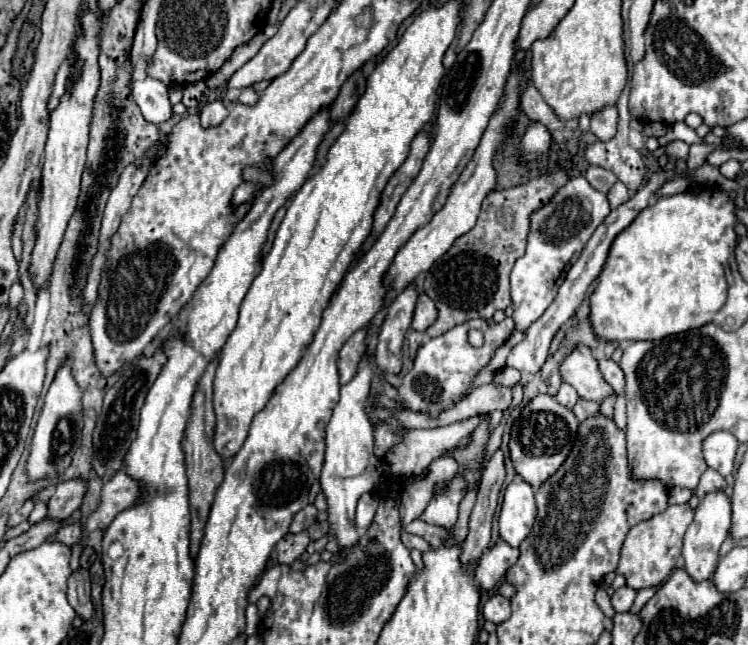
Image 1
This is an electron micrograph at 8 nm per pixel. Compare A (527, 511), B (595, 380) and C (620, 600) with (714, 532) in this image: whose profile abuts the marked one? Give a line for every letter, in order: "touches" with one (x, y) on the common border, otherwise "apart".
A: apart
B: apart
C: apart

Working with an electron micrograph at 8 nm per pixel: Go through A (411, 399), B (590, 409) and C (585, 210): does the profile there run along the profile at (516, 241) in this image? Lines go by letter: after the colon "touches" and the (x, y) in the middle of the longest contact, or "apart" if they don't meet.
A: touches (458, 325)
B: apart
C: touches (527, 239)

